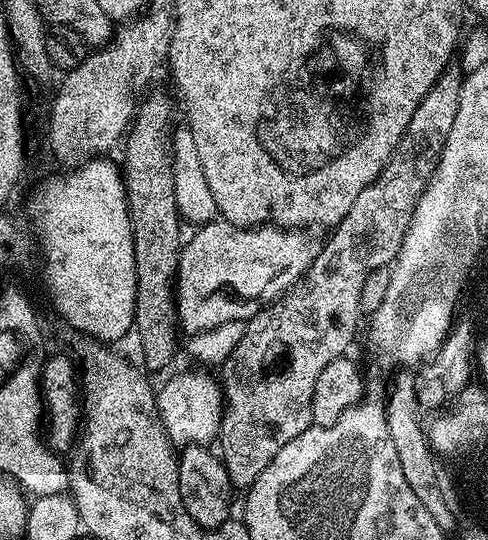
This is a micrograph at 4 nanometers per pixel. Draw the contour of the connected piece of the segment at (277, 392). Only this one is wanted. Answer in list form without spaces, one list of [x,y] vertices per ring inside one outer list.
[[[449,64],[442,76],[434,80],[430,92],[426,92],[418,108],[414,108],[414,116],[410,116],[410,124],[402,140],[394,148],[390,160],[384,165],[384,171],[370,185],[362,188],[358,200],[354,200],[350,212],[346,212],[344,219],[329,233],[332,235],[329,236],[328,243],[326,240],[321,245],[317,258],[310,264],[303,278],[272,305],[247,320],[242,340],[238,340],[238,348],[234,348],[234,352],[219,367],[218,381],[224,395],[224,415],[220,417],[218,435],[219,453],[233,487],[251,486],[252,481],[264,471],[266,464],[270,464],[270,460],[274,460],[274,456],[278,456],[278,452],[282,452],[282,448],[290,444],[290,440],[302,436],[302,432],[313,425],[314,384],[318,384],[318,375],[322,368],[326,368],[326,364],[330,364],[330,360],[345,357],[349,353],[348,345],[355,340],[356,329],[360,326],[360,318],[362,319],[360,300],[366,276],[370,276],[370,272],[375,270],[391,267],[402,248],[406,228],[410,228],[412,223],[414,208],[440,163],[446,136],[450,136],[450,127],[458,117],[458,104],[465,77],[459,65]]]

